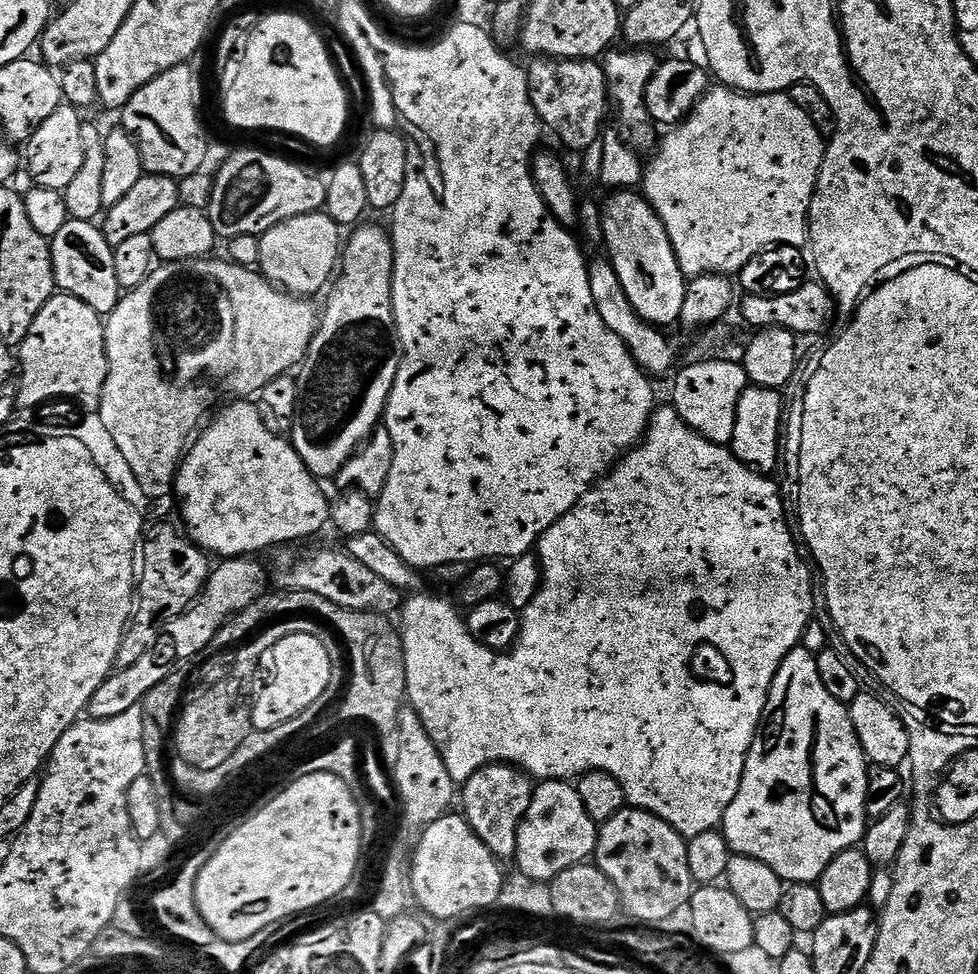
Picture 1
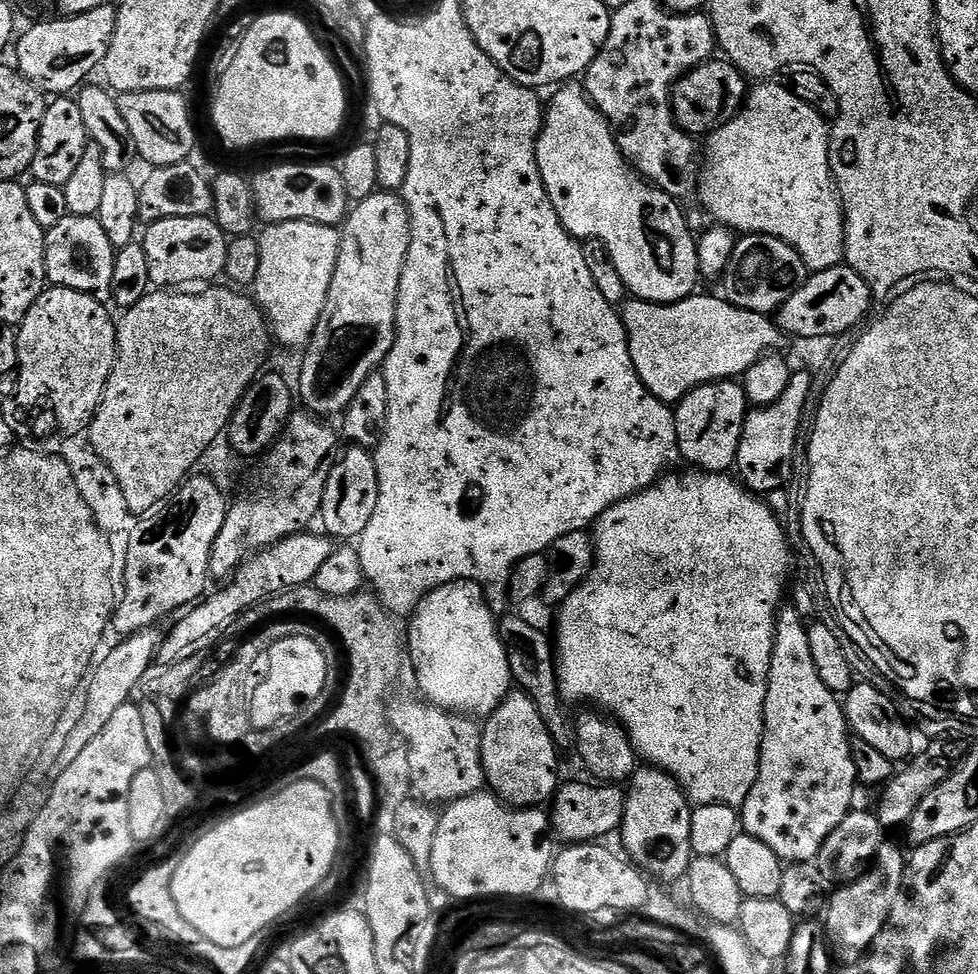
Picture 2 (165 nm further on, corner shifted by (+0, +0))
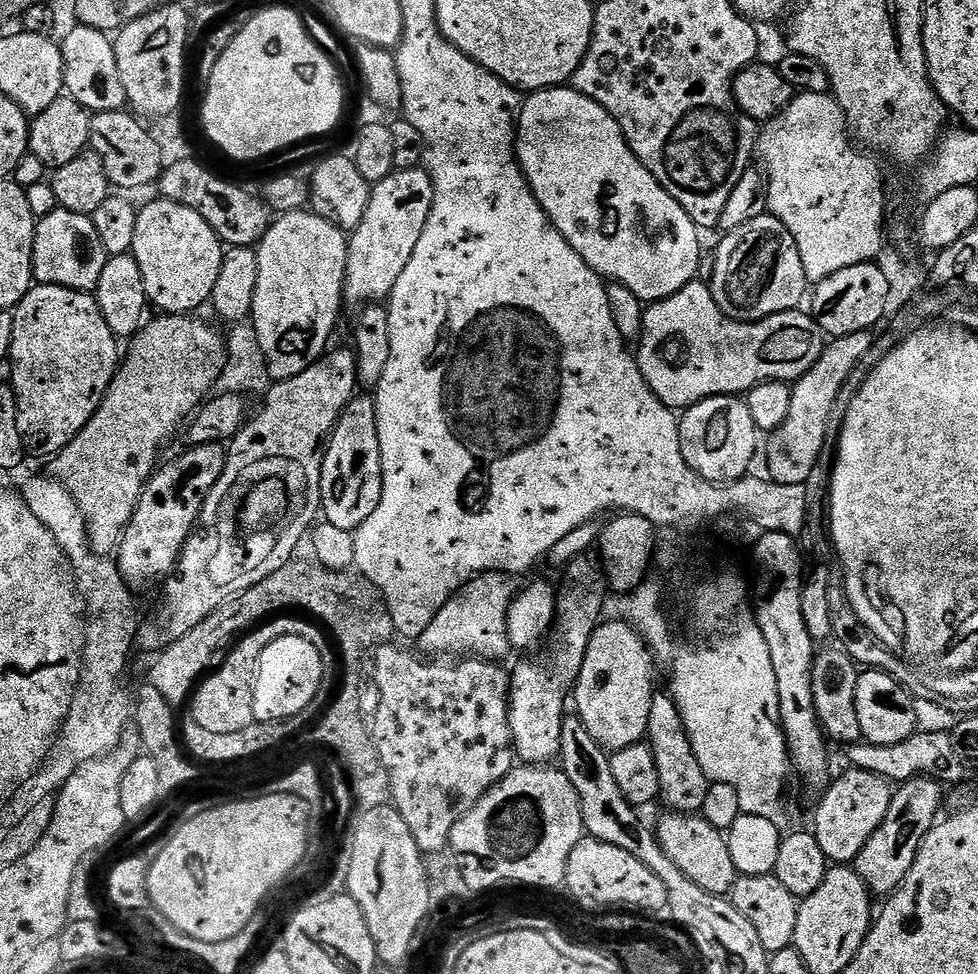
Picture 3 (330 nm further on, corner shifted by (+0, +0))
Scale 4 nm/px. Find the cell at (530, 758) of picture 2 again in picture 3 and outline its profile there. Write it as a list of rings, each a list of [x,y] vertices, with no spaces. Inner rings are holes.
[[[589,554],[574,558],[567,568],[563,569],[564,576],[558,583],[559,592],[556,598],[556,622],[554,635],[551,637],[552,656],[545,660],[524,660],[510,672],[512,690],[508,693],[508,713],[510,714],[510,730],[512,731],[512,746],[517,757],[520,756],[525,765],[544,766],[555,761],[560,755],[562,742],[562,726],[566,709],[564,703],[569,703],[576,687],[576,679],[582,670],[582,662],[586,654],[586,646],[590,642],[592,632],[602,622],[600,616],[604,612],[604,595],[609,595],[610,589],[604,579],[604,563],[599,555]]]

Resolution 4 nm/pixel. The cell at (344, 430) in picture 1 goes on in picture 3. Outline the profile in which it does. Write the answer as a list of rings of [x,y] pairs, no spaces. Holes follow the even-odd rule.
[[[423,167],[410,170],[397,168],[382,178],[382,182],[372,185],[372,197],[366,206],[366,214],[362,214],[362,222],[348,236],[344,299],[349,305],[367,306],[373,302],[387,301],[398,278],[402,278],[402,270],[406,270],[406,262],[410,262],[410,254],[414,254],[414,246],[418,246],[418,238],[422,238],[422,230],[426,230],[426,218],[430,218],[433,206],[434,182]]]

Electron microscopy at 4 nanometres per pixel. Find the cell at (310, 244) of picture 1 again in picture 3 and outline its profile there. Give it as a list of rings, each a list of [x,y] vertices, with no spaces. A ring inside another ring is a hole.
[[[311,210],[286,212],[277,215],[269,223],[267,230],[264,232],[264,237],[260,239],[260,243],[256,248],[256,257],[258,258],[258,286],[254,290],[254,306],[252,307],[250,323],[257,332],[258,345],[261,346],[261,353],[268,365],[268,373],[271,379],[278,381],[294,378],[294,374],[302,374],[302,370],[306,370],[312,364],[315,364],[317,360],[321,359],[329,347],[328,339],[331,338],[332,331],[336,328],[336,319],[340,316],[340,304],[343,305],[345,303],[344,279],[346,278],[346,262],[348,261],[348,236],[341,228],[334,226],[326,218],[317,216]]]

